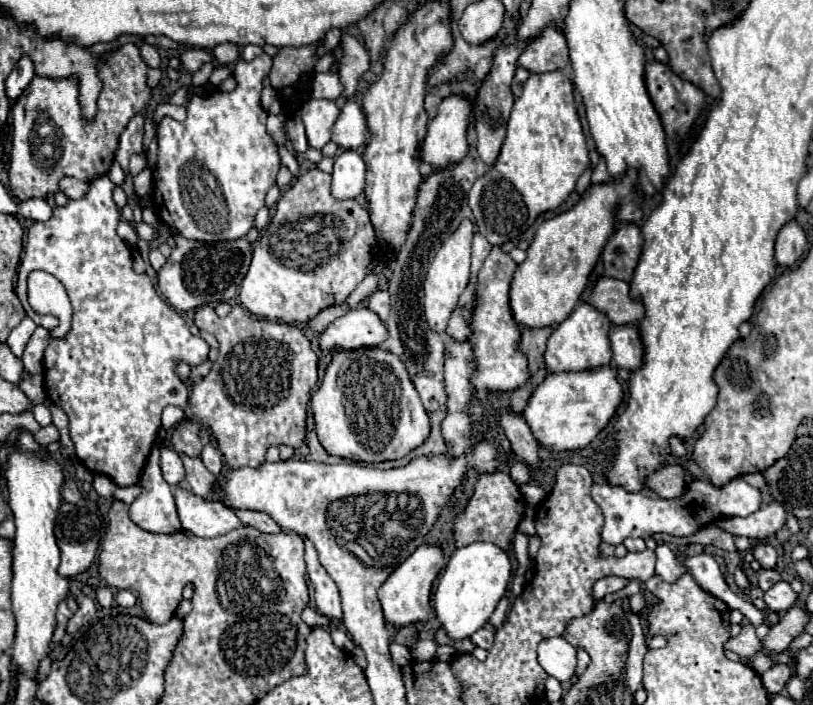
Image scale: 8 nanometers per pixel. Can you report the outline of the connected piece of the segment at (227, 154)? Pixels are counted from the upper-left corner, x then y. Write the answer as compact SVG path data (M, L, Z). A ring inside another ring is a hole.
M262 53L254 61L238 59L232 75L236 79L236 89L230 93L212 93L208 97L190 97L188 117L184 121L174 121L164 117L158 123L158 159L154 167L154 209L158 217L174 227L182 237L196 241L232 241L246 237L254 225L254 217L260 207L264 207L264 197L268 189L276 183L280 169L280 157L276 143L266 133L268 113L260 105L262 79L272 69L272 57Z

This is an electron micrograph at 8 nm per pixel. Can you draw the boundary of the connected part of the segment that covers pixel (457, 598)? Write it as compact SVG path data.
M470 543L466 547L458 547L444 571L438 577L436 593L434 593L434 611L442 621L448 637L454 641L468 639L474 631L484 627L498 601L506 595L508 581L512 577L512 563L508 553L504 553L494 543Z

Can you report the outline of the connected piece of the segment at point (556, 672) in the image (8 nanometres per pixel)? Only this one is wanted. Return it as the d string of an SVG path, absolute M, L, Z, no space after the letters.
M562 637L542 639L538 643L538 663L558 681L570 681L576 673L576 649Z

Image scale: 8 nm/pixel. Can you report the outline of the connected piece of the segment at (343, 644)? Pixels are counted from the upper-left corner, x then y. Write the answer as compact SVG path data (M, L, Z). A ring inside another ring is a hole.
M332 627L332 631L330 631L330 635L332 635L332 641L334 641L334 645L336 647L340 647L342 651L346 651L346 653L352 653L354 651L354 643L350 641L350 637L346 635L346 631L344 629L340 629L340 627Z

